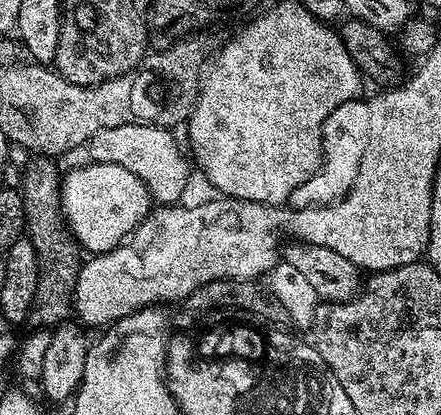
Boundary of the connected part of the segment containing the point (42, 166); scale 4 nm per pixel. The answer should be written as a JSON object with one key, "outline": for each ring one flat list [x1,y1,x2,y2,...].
{"outline":[[33,157,29,163,29,168,25,171,25,225,27,228,27,238,35,245,37,254,37,264,39,265,39,285,35,289,35,301,31,305,31,313,27,320,28,326,33,329,52,329,68,320,71,315,73,305,73,290,77,284,77,278,81,272,83,254,79,248,78,240,74,239,70,228,61,220,63,208,61,205,61,184,63,182,62,172,57,172,57,167,52,158]]}

